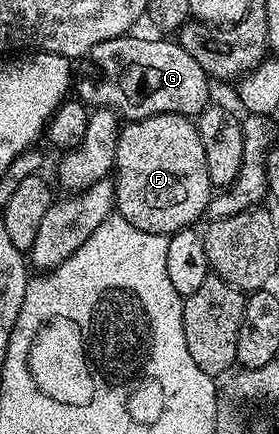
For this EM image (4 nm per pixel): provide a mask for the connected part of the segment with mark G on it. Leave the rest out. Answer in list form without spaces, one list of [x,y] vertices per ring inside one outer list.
[[[137,34],[122,35],[120,37],[113,38],[112,40],[104,41],[103,44],[96,44],[96,48],[92,48],[89,54],[85,55],[81,59],[80,65],[76,70],[76,94],[81,101],[85,102],[87,107],[97,108],[103,107],[105,109],[111,109],[116,114],[120,115],[125,121],[134,121],[136,119],[147,119],[153,114],[174,114],[184,115],[189,118],[197,117],[203,110],[209,105],[210,98],[210,79],[204,72],[204,68],[200,67],[195,59],[188,52],[184,51],[184,48],[179,45],[176,40],[170,38],[162,38],[166,40],[152,40],[150,38],[142,38],[136,36]]]

